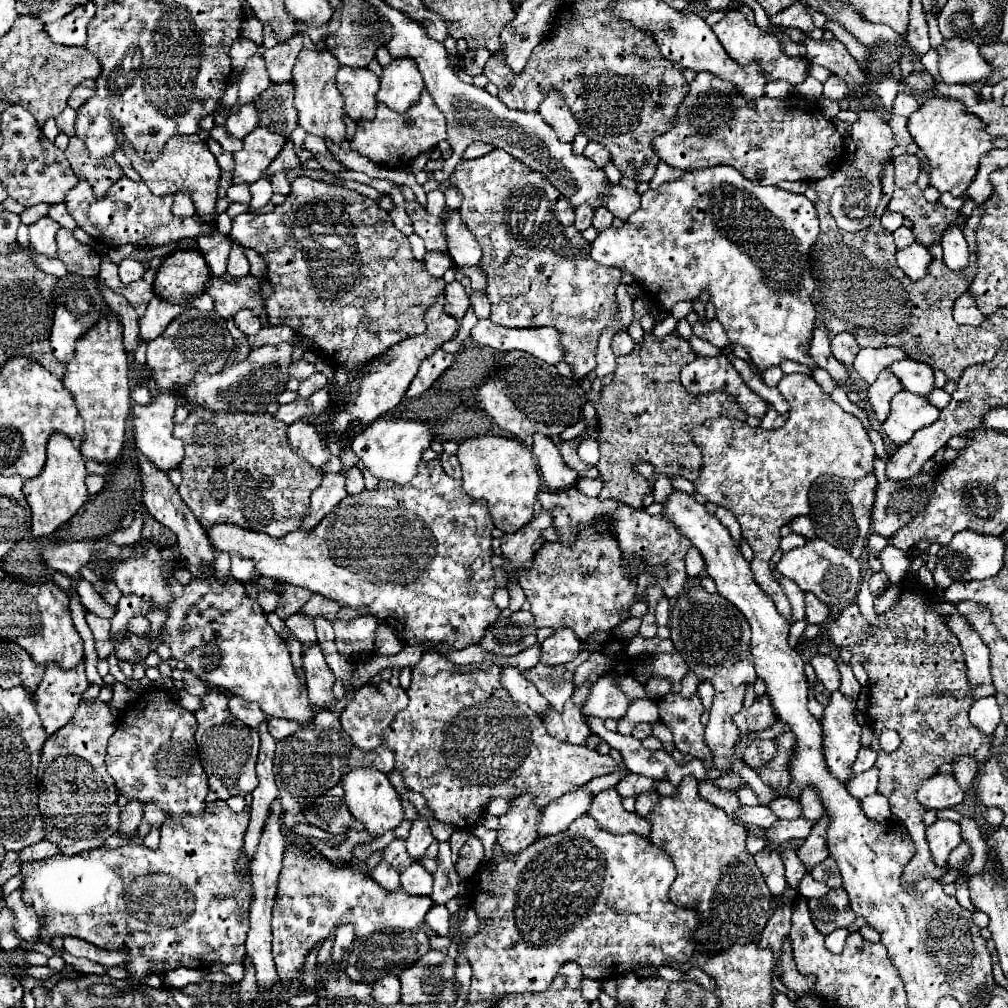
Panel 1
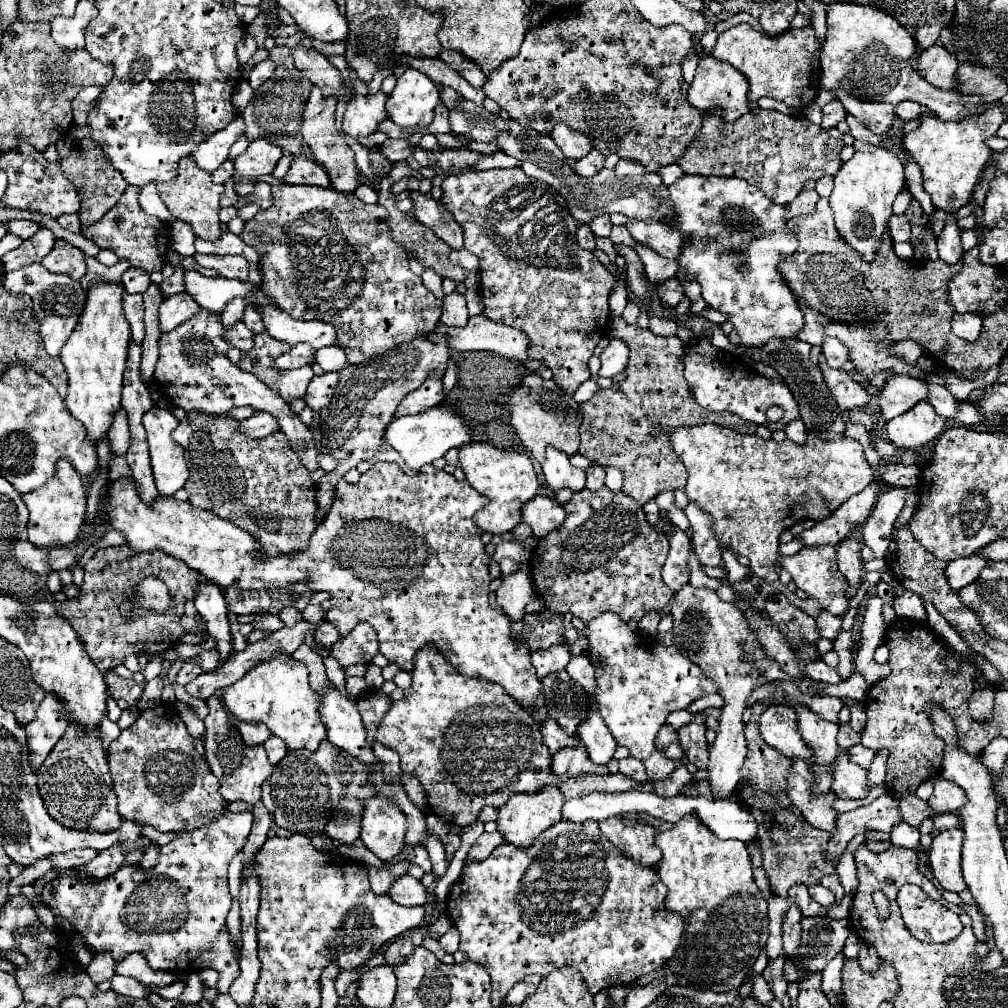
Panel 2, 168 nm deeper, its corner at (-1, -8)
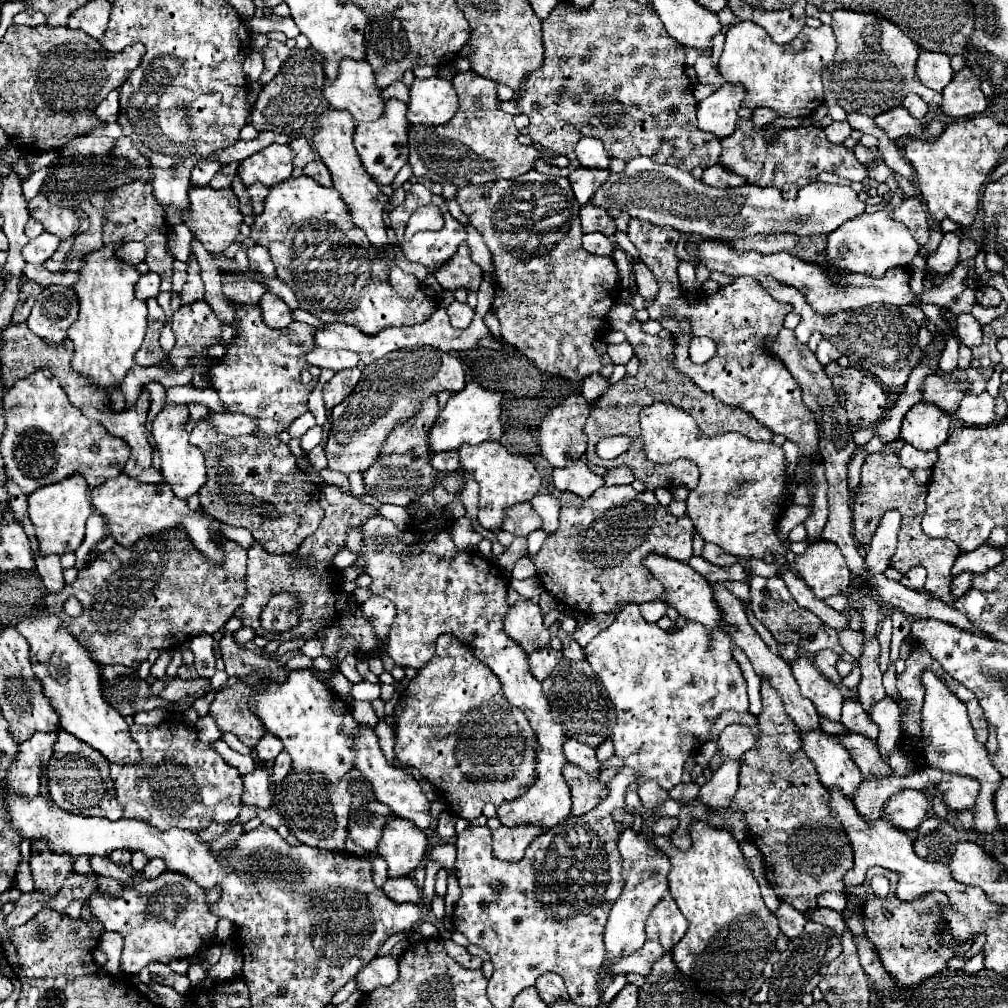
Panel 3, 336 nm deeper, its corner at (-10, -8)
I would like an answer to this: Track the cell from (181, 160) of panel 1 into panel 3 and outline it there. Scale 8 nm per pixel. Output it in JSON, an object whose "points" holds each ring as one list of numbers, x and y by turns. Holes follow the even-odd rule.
{"points":[[190,186,188,190,190,206,188,210,182,210,182,222,192,230,194,238,198,238,210,254,222,254,232,242,238,240,242,214,238,210,238,198,232,192,232,188,214,190,210,186]]}

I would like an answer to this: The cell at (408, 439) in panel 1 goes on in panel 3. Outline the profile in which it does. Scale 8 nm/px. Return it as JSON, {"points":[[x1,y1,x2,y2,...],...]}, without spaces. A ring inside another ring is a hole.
{"points":[[466,384,464,390,452,394,444,408,440,408,440,414,434,422,434,426,428,430,428,446,430,452,448,452,458,450,464,442,468,444,480,444,484,440,500,440,502,438,502,394,482,388,480,384]]}

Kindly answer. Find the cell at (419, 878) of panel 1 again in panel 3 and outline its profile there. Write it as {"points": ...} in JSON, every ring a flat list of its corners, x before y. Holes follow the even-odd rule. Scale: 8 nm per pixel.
{"points":[[408,876,402,878,390,878,384,888,386,896,394,902,412,902,412,904,420,904,422,900,422,890,416,886,416,882]]}

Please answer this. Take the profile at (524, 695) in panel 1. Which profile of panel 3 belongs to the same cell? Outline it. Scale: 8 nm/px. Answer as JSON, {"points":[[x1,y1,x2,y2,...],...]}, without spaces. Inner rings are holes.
{"points":[[568,738,564,742,564,754,566,754,566,760,572,762,572,764,578,764,580,768,584,768,590,776,598,776,600,774,600,766,598,766,598,760,594,756,594,748,588,746,588,744,582,744,582,742,576,742,574,738]]}

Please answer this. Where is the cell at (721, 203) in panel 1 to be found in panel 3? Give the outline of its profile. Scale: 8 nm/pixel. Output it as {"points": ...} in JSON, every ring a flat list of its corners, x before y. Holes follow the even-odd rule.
{"points":[[720,166,706,168,702,174,702,182,712,188,738,188,744,186,746,180,738,174,730,174,728,170,720,170]]}

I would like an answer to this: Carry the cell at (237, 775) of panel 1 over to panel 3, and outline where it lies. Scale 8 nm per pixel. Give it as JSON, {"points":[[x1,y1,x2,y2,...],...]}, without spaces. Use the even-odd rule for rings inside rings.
{"points":[[256,766,250,774,242,776,244,792,242,792,242,804,254,804,258,808,270,808,272,796,270,796,270,768,268,766]]}

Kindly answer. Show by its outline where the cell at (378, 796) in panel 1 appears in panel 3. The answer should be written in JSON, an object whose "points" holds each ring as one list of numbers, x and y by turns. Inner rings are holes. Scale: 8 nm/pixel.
{"points":[[392,818,378,842,378,856,388,864,388,876,398,878,410,874,422,864,426,854,426,834,404,818]]}

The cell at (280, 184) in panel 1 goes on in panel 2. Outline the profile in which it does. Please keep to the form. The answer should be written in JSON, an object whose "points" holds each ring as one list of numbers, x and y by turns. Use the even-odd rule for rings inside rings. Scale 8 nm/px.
{"points":[[257,182,255,190,249,194,249,200,253,204,257,204,261,210,269,208,273,204,273,192,271,192,271,184,267,182]]}

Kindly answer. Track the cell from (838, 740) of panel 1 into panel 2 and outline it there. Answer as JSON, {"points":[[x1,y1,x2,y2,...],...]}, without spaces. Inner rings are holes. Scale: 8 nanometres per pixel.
{"points":[[841,750,839,756,837,756,831,790,839,798,847,798,847,800,865,798,871,790,871,786,867,782,867,770,849,762,849,756,847,756,845,750]]}

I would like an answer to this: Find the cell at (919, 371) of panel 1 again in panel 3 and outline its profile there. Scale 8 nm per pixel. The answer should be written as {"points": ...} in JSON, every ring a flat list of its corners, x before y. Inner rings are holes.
{"points":[[984,392,982,396,964,396,954,416,966,426,984,426,994,420,994,398]]}

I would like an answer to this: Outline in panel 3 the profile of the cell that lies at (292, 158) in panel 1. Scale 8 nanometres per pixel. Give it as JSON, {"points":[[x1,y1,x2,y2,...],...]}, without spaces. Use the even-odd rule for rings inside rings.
{"points":[[312,160,310,164,306,164,304,166,304,174,310,176,310,178,314,178,318,184,322,184,326,188,332,186,332,176,330,176,328,168,324,166,324,162,320,162,320,160]]}

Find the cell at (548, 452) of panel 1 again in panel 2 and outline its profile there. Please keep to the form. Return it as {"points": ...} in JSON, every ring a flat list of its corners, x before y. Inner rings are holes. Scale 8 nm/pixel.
{"points":[[547,446,547,460,543,464,543,474,551,490,571,488,579,492,585,488,585,470,575,468,569,462,569,456,553,446]]}

